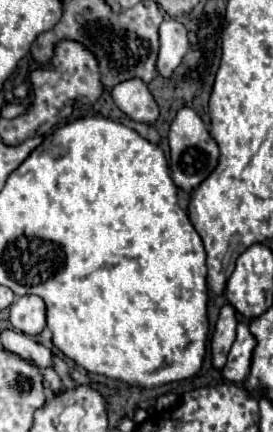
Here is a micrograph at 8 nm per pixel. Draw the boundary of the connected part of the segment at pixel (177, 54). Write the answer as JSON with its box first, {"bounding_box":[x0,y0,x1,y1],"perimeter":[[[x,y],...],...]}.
{"bounding_box":[156,20,188,78],"perimeter":[[[164,20],[160,24],[160,52],[156,60],[156,72],[162,78],[170,78],[182,62],[188,46],[186,28],[176,20]]]}

